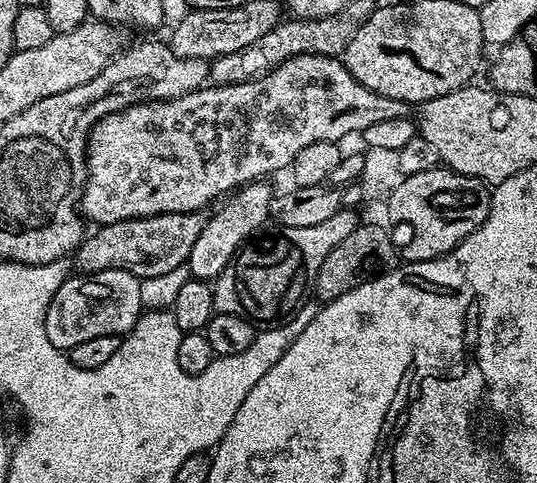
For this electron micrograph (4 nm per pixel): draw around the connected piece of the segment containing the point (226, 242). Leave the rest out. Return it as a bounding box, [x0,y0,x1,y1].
[188,179,275,281]

